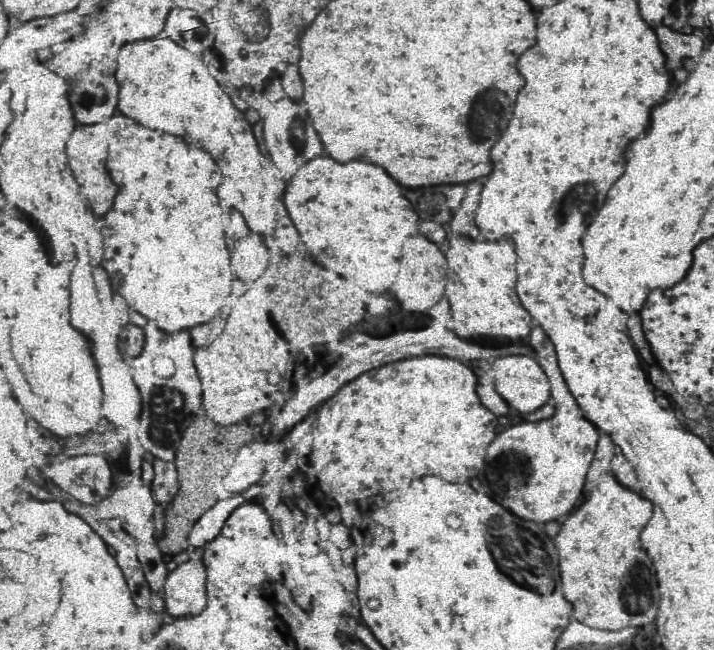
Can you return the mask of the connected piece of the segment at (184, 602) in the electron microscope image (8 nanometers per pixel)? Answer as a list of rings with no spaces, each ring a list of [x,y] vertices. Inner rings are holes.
[[[200,559],[178,565],[164,587],[166,609],[174,619],[194,617],[206,609],[206,569]]]

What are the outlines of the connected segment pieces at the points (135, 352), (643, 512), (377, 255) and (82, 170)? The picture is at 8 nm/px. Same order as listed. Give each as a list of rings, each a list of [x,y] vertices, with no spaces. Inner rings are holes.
[[[128,325],[122,333],[122,347],[124,347],[126,357],[130,359],[138,357],[144,349],[144,331],[136,325]]]
[[[612,477],[600,479],[598,487],[568,517],[554,543],[560,555],[562,591],[566,601],[574,605],[574,619],[604,631],[620,631],[626,627],[644,627],[656,621],[658,613],[658,579],[648,553],[640,545],[640,531],[650,521],[654,505],[634,491],[620,487]]]
[[[318,157],[306,163],[288,183],[284,205],[302,237],[306,251],[326,269],[364,287],[370,293],[386,293],[400,265],[402,247],[410,237],[418,235],[420,219],[404,195],[404,189],[380,167],[370,161],[338,163],[332,157]]]
[[[78,125],[66,143],[66,155],[68,155],[70,169],[80,185],[80,191],[88,201],[88,207],[94,211],[94,215],[102,217],[112,207],[114,197],[118,193],[118,187],[114,185],[114,181],[110,179],[110,175],[106,171],[108,141],[106,141],[102,129],[98,125]]]

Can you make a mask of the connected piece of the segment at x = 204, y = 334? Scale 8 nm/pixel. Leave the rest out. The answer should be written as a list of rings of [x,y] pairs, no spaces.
[[[214,319],[206,325],[198,325],[198,327],[190,329],[190,339],[192,339],[194,349],[204,349],[206,345],[210,345],[222,333],[224,325],[226,325],[224,319]]]

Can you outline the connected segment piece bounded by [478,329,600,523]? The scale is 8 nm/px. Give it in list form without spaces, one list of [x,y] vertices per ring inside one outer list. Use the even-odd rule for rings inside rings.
[[[534,329],[526,345],[530,345],[532,353],[538,359],[538,365],[550,379],[554,413],[548,419],[534,423],[522,421],[500,431],[488,447],[486,465],[478,479],[482,491],[492,501],[498,501],[502,507],[506,507],[508,511],[512,511],[522,519],[534,523],[546,523],[550,519],[568,517],[580,505],[586,473],[594,459],[600,433],[588,419],[584,419],[572,393],[568,391],[560,375],[556,353],[550,339],[540,329]],[[508,471],[510,471],[510,487],[508,487]]]

